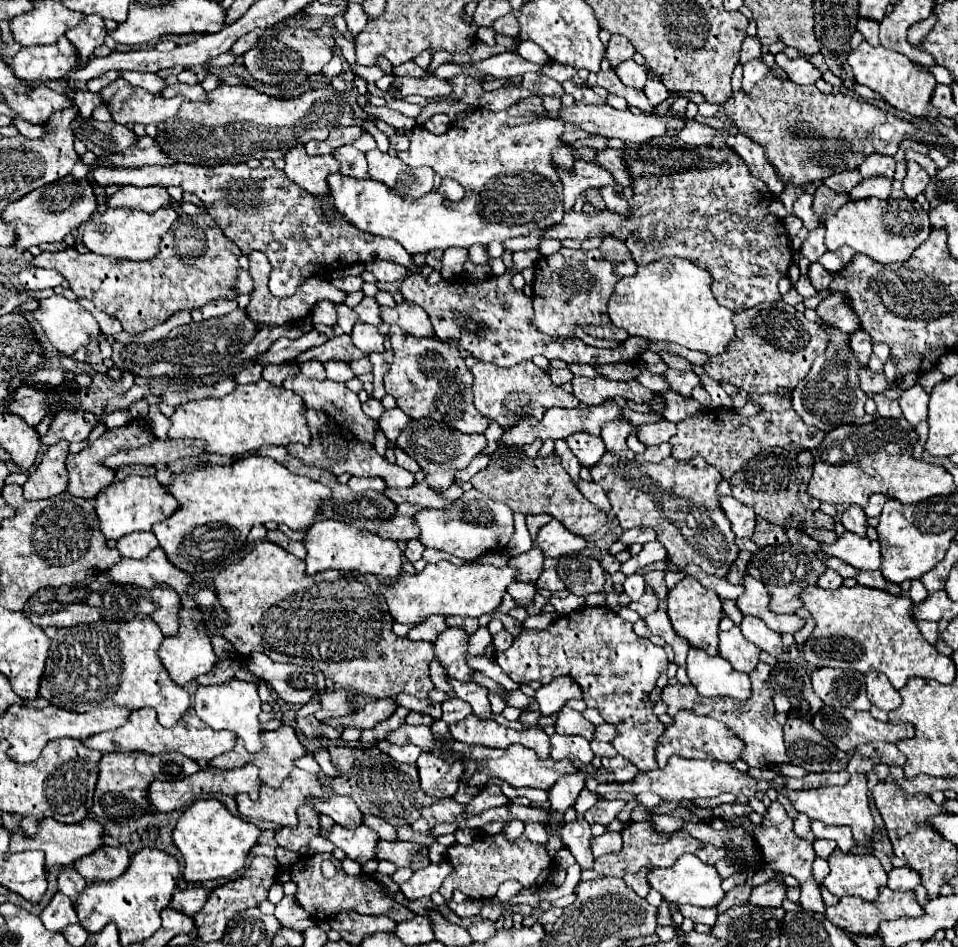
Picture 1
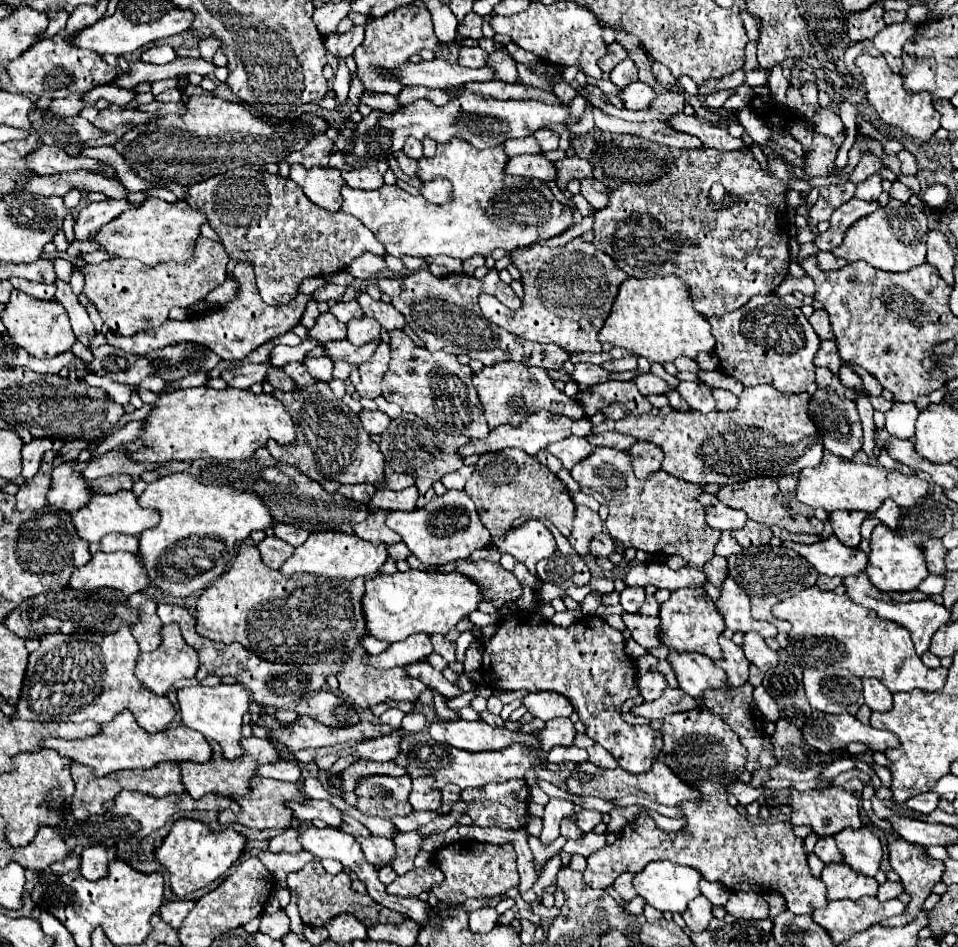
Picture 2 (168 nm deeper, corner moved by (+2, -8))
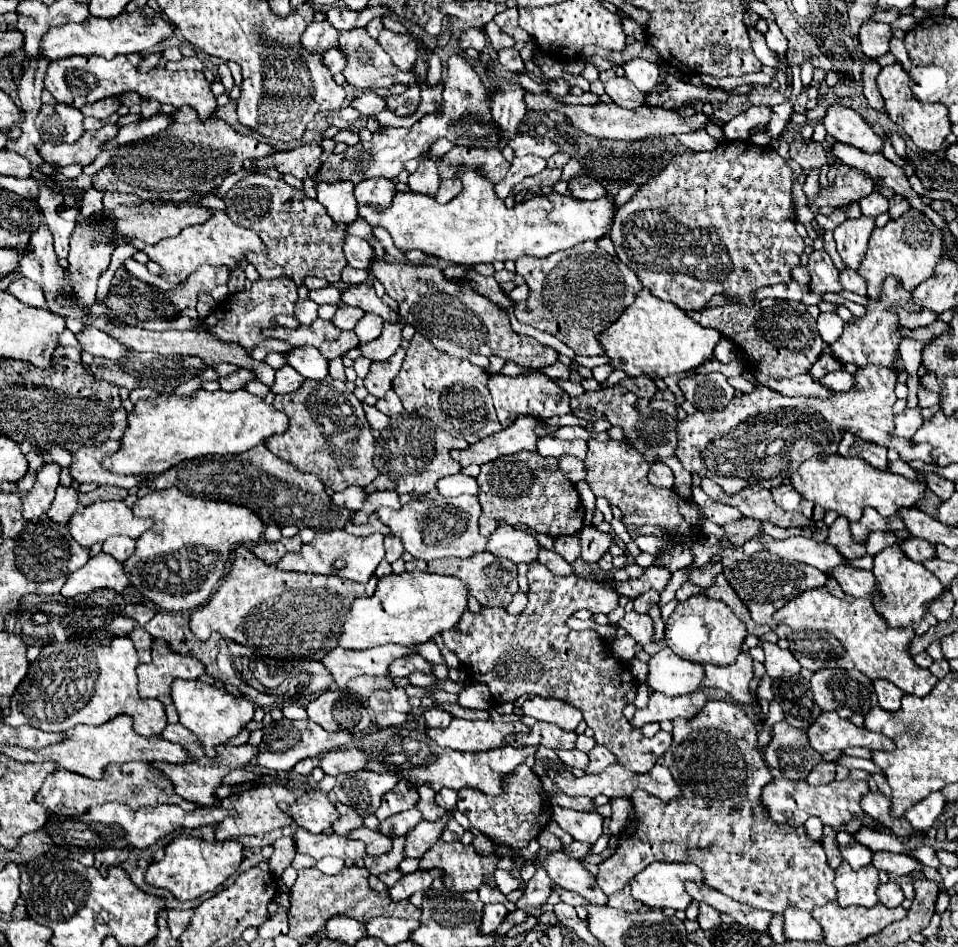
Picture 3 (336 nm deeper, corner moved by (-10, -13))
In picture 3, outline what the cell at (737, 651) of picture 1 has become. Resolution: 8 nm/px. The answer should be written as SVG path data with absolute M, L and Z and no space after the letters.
M742 651L736 663L720 667L720 665L704 665L706 679L702 679L702 687L714 687L726 691L734 701L748 703L753 706L756 715L764 721L767 718L770 703L750 693L748 683L752 679L752 657Z

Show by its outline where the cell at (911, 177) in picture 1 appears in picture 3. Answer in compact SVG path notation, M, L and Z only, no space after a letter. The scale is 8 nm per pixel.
M894 195L894 197L890 199L890 209L888 209L890 219L898 219L906 209L910 209L910 205L908 205L908 201L904 201L900 195Z

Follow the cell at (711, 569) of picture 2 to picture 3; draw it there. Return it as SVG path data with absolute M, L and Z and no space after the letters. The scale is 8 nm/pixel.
M708 563L708 565L704 565L704 567L692 569L692 571L688 573L688 581L694 583L694 585L698 585L700 589L706 589L706 587L712 585L714 577L716 577L720 571L722 571L722 565L720 565L720 563Z

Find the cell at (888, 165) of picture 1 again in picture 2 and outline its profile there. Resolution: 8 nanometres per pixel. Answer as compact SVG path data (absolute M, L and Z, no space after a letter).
M872 174L856 186L856 198L860 198L860 200L878 200L880 194L882 194L882 176L880 174Z

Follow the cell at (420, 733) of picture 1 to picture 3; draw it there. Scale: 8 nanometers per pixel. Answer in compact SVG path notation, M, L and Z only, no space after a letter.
M338 749L330 751L320 757L318 767L326 775L340 775L340 773L350 773L350 771L360 771L366 767L368 755L358 751L358 749Z

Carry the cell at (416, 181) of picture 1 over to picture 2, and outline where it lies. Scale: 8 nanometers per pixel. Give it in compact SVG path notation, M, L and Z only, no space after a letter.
M364 166L360 170L342 172L342 178L350 188L358 190L378 190L384 186L384 176L378 172L376 166Z

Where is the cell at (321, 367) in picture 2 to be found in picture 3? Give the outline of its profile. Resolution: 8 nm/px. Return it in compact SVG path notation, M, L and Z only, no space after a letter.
M292 347L284 353L284 359L304 379L320 381L328 375L328 361L314 347Z

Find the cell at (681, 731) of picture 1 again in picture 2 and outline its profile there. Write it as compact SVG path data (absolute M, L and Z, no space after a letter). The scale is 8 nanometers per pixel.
M698 704L694 710L666 716L660 732L666 734L664 748L670 750L666 764L676 768L682 762L680 752L684 752L684 780L690 786L696 786L706 802L700 802L700 808L688 808L688 804L682 804L688 822L684 826L686 830L678 832L662 832L654 820L642 812L628 828L628 836L620 832L614 844L588 858L584 882L592 888L606 888L624 872L636 874L648 862L670 860L674 864L696 868L706 880L722 882L732 892L776 890L786 898L786 906L794 914L812 914L816 908L826 906L826 886L820 878L810 874L802 840L792 834L792 824L750 824L728 804L724 788L730 782L736 782L738 774L744 772L746 748L722 718L710 714L704 704Z

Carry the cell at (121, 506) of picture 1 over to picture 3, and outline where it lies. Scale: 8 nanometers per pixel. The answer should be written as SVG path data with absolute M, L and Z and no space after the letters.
M96 501L88 507L80 507L70 521L68 531L82 547L102 543L112 535L126 535L138 539L152 527L152 519L138 519L122 501Z

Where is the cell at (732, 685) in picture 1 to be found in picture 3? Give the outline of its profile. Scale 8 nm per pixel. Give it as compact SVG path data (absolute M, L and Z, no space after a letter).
M664 647L648 661L646 685L664 695L686 695L700 687L702 677L702 665L680 659L670 647Z

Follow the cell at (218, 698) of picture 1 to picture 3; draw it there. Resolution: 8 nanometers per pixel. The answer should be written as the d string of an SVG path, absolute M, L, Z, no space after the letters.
M174 679L174 683L170 685L170 697L178 711L180 723L198 737L206 755L210 755L210 753L216 755L214 747L226 743L234 735L238 735L254 715L254 703L250 703L248 699L234 697L232 693L228 693L224 689L216 689L216 687L198 683L198 681Z

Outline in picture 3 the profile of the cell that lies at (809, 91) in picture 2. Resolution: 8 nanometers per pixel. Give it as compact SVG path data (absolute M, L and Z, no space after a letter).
M840 105L828 107L824 125L826 125L826 131L840 143L848 143L866 153L882 153L884 149L882 137L878 137L870 129L870 125L852 109L846 109Z

